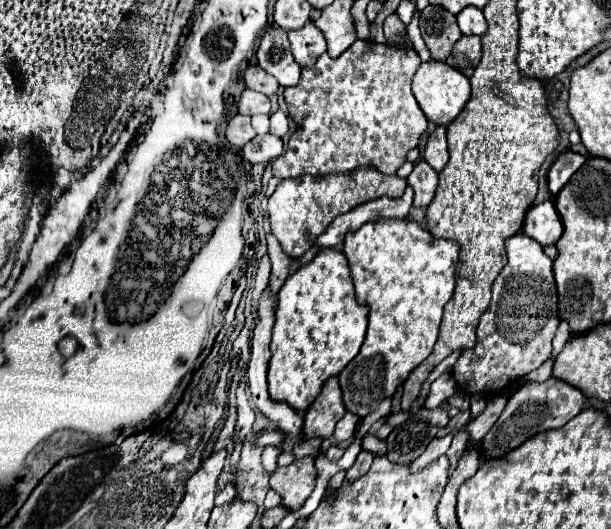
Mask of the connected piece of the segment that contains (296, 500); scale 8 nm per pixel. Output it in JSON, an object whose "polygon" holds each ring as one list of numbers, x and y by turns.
{"polygon":[[312,457,296,459,288,467,280,467,270,477,270,487,282,495,282,505,296,511,304,505,316,485,316,467]]}

